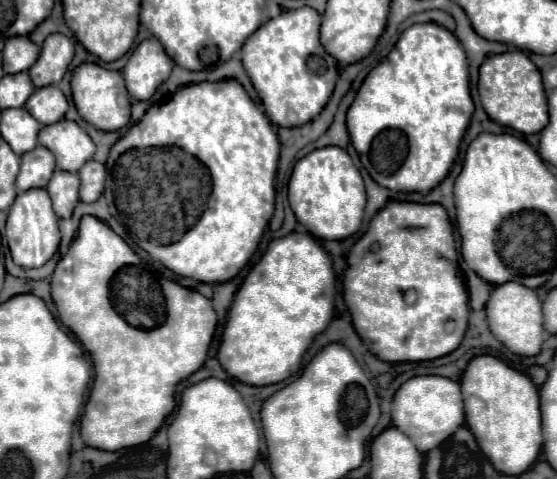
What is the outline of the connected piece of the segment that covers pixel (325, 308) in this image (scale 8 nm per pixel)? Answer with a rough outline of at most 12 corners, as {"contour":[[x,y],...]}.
{"contour":[[268,244],[226,316],[220,366],[250,386],[300,370],[332,320],[330,254]]}

